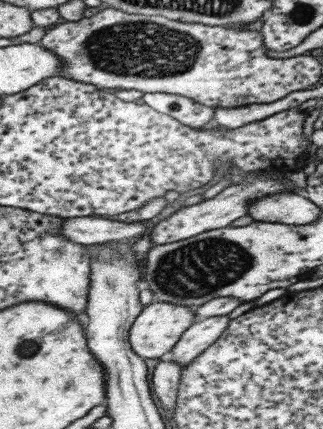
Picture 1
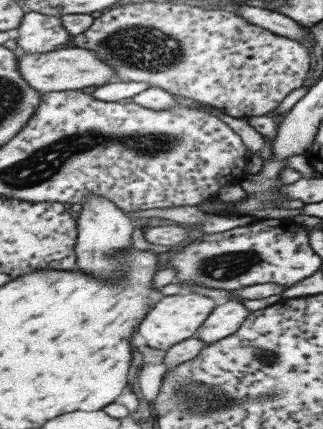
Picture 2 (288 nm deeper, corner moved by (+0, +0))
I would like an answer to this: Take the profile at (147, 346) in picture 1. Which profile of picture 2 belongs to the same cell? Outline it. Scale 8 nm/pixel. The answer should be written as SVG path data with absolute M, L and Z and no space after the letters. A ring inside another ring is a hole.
M201 294L165 296L155 306L149 308L147 316L137 326L137 334L145 340L145 346L167 352L171 346L175 346L187 338L193 338L195 330L199 330L199 326L205 322L205 318L211 314L213 308L217 308L217 306L215 306L215 300L211 300L209 296L201 296Z

